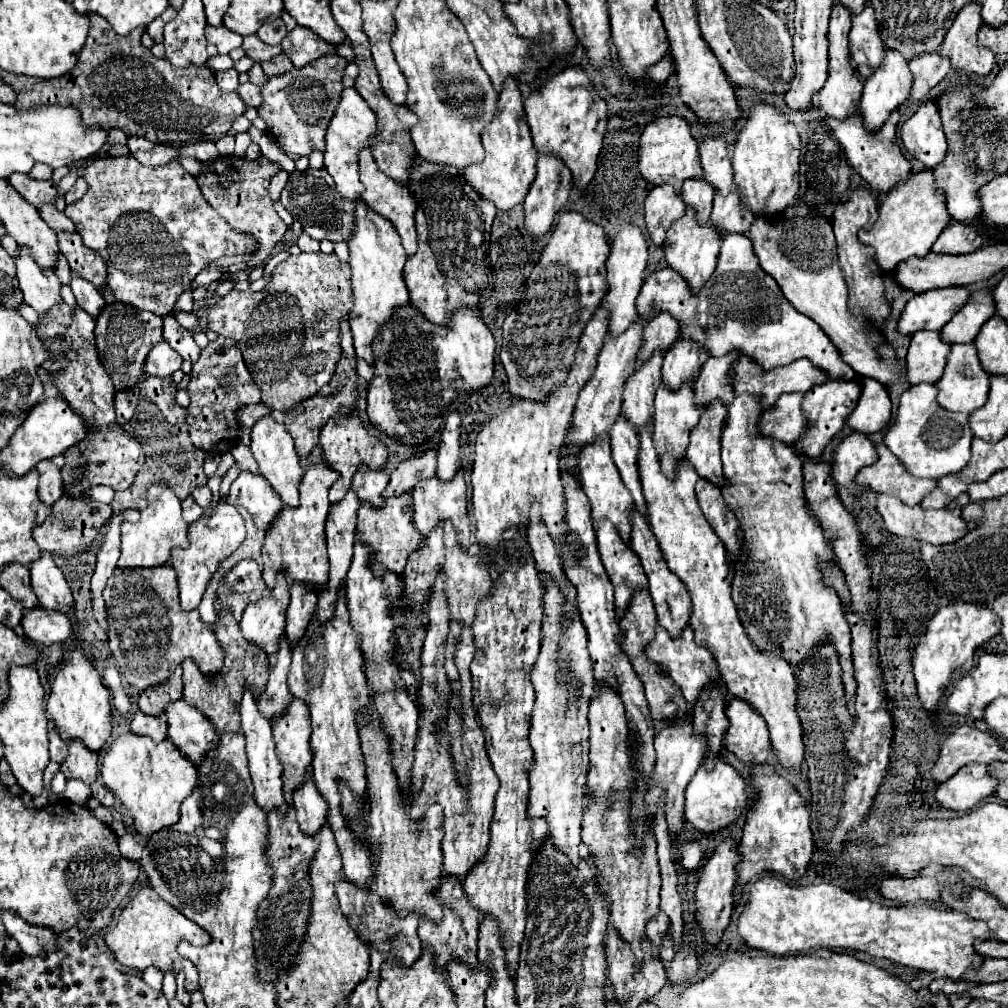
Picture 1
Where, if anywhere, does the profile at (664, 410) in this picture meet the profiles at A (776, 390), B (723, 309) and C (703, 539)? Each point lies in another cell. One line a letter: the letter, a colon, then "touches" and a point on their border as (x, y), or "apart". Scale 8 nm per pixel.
A: apart
B: apart
C: touches (659, 458)

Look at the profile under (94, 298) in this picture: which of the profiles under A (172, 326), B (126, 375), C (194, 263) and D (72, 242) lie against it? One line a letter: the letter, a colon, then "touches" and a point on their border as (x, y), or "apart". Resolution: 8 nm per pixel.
A: apart
B: touches (100, 312)
C: touches (103, 297)
D: touches (86, 280)

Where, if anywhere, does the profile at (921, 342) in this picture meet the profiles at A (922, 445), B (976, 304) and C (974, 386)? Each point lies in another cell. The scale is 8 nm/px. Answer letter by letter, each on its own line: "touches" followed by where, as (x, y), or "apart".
A: touches (924, 382)
B: touches (943, 340)
C: touches (945, 365)

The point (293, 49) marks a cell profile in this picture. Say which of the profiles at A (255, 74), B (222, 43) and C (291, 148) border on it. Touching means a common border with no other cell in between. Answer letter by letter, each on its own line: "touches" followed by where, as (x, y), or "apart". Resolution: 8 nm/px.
A: apart
B: apart
C: touches (315, 60)

